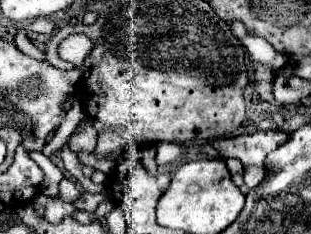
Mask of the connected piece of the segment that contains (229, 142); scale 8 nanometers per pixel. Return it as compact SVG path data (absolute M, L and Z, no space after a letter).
M258 131L252 135L214 139L212 147L222 159L236 157L244 165L244 183L252 189L264 179L264 159L270 151L280 147L288 135L284 131Z

